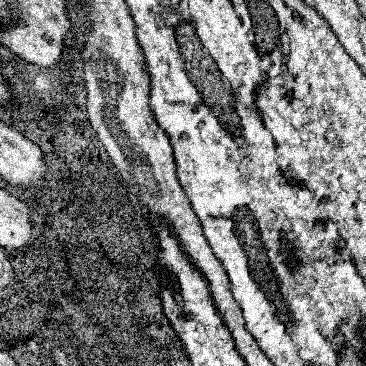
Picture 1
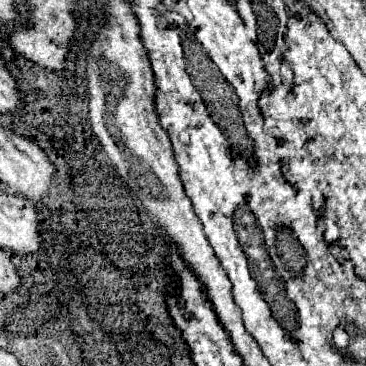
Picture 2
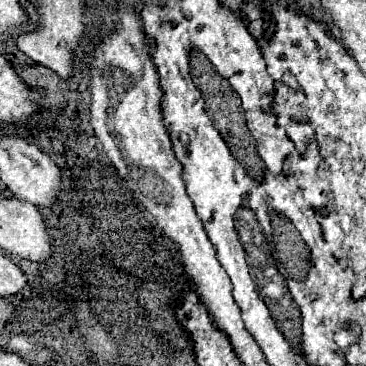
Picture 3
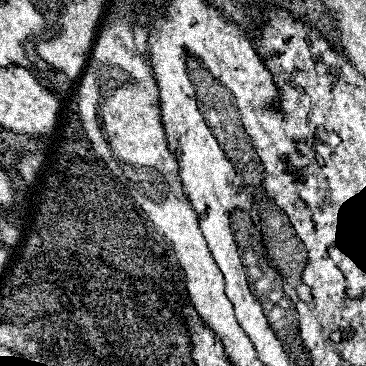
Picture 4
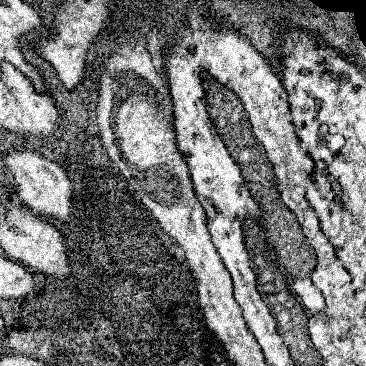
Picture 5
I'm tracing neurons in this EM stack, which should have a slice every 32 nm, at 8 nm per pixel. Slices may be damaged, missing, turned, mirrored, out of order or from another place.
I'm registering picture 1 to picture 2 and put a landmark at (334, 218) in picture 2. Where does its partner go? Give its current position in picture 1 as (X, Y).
(334, 218)

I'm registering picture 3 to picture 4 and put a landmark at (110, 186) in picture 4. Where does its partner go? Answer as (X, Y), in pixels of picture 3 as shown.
(120, 191)

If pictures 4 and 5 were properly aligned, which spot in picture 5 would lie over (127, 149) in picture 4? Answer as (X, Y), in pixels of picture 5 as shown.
(135, 153)

